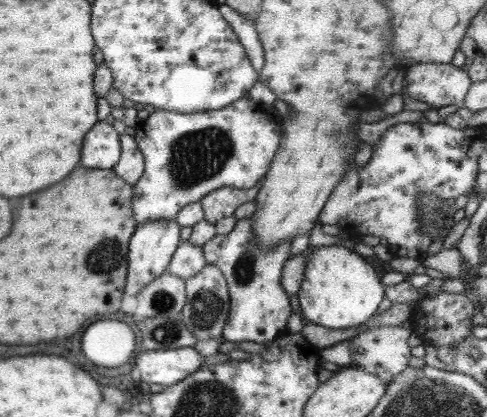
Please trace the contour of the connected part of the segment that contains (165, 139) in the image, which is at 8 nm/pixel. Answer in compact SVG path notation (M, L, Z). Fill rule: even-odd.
M245 96L225 108L213 111L185 114L156 109L139 124L139 132L134 140L143 153L145 166L143 176L132 186L133 218L136 224L145 224L149 220L171 220L183 206L199 202L203 196L217 188L253 188L264 178L269 164L277 154L281 140L281 122L275 119L269 107Z

